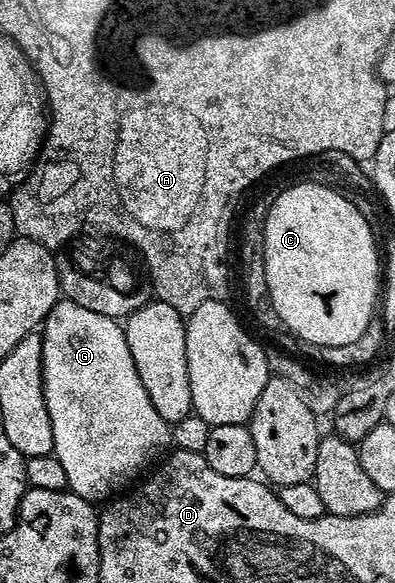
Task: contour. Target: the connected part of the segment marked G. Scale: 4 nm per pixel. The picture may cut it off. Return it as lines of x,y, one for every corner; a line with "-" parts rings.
63,298
59,300
54,306
54,310
50,310
50,314
44,319
42,325
42,378
44,379
46,410
50,414
50,422
54,430
52,451
58,458
58,462
62,462
62,467
66,469
68,488
84,500
104,502
115,497
117,493
127,489
137,479
135,476
139,474
140,468
146,467
164,447
169,447
170,425
164,421
162,414
158,414
158,410
154,410
154,402
150,402
150,394
146,394
146,386
142,386
142,378
138,378
134,358
130,358
130,346
126,346
126,334
121,321
111,320
109,316
102,314
94,314
94,310
85,310
83,306
78,306
73,300

